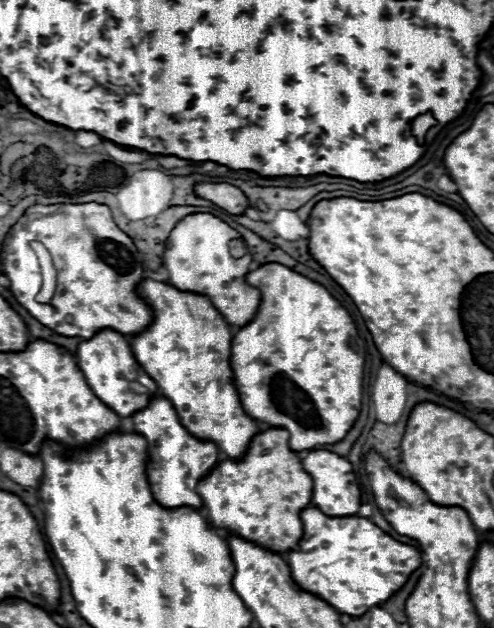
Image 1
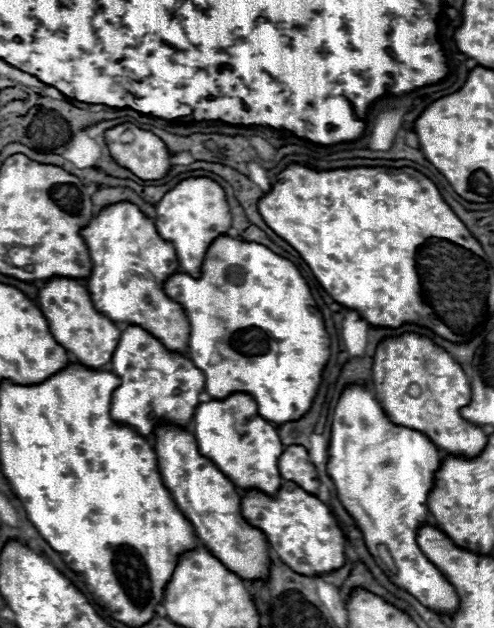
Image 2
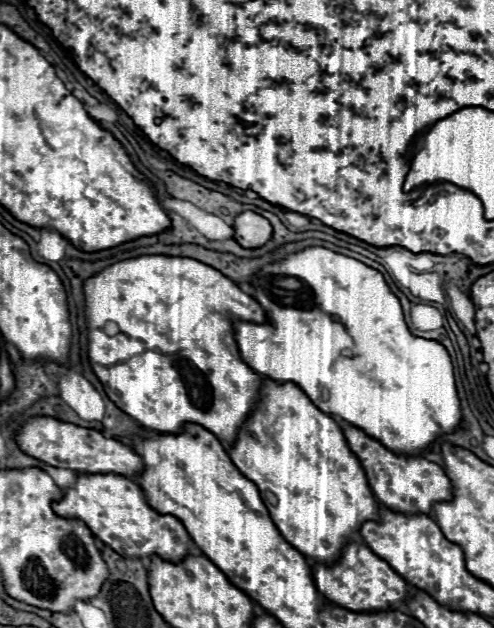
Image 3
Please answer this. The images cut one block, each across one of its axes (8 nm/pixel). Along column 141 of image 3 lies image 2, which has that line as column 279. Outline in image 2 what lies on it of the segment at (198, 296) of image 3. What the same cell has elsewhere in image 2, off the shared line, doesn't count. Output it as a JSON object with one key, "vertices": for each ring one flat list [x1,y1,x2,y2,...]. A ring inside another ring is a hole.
{"vertices":[[218,236,206,256,204,256,204,262,202,262,202,268,200,268,200,276,194,278,186,272,174,272,172,276,168,276,164,280,164,292,168,298,172,298,174,302,178,302,182,306,182,310,186,312,186,318,188,318,188,324,190,324,190,338,188,338,188,348,186,348,186,356,194,362,196,368,200,368,204,372,204,390,216,398,216,400,222,400,230,394,236,394,236,392,244,392,248,396,254,398,254,402,258,404,258,414,268,420,268,422,276,422,276,424,282,424,282,422,288,422,288,420,296,420,300,418,312,404,312,398,320,386,320,378,322,378,322,368,324,364,328,362,328,356,330,356,330,338,328,338,328,332,324,328,324,320,322,320,322,314,316,306,316,300,312,298,310,294,310,288,306,284,306,280,302,278,300,270,286,258,274,254,272,250,264,248,262,244,252,244,252,242,244,242,244,240,236,240,236,238,230,238,230,236]]}

